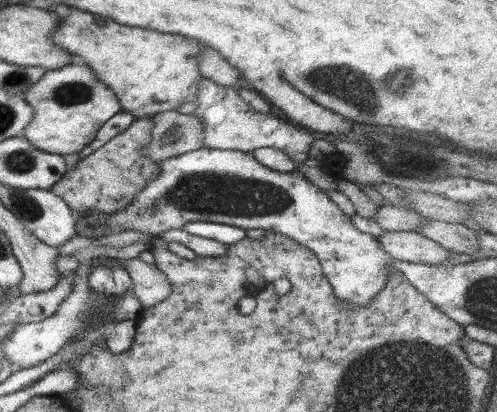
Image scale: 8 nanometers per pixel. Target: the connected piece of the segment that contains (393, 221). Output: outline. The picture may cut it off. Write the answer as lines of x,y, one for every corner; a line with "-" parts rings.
387,204
377,207
377,213
372,217
373,221
387,232
418,231
420,225
424,225
427,219
421,214
415,213
405,207
397,208

